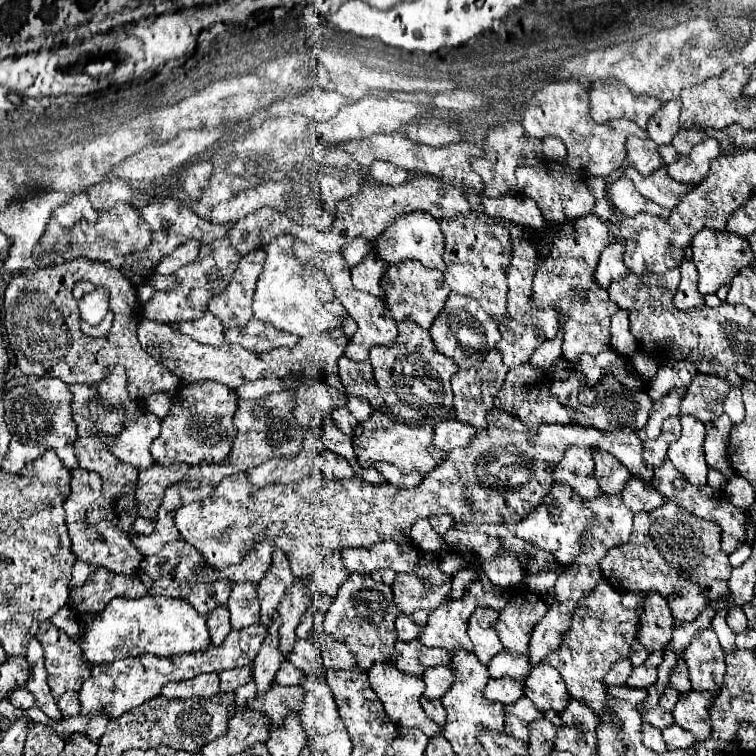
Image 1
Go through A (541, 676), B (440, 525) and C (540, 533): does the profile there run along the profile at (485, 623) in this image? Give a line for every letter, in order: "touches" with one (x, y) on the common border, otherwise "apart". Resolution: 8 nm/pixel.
A: apart
B: apart
C: apart

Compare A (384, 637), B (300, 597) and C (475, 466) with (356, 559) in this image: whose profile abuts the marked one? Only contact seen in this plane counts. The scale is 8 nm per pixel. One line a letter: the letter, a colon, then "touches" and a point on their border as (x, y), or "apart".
A: touches (360, 574)
B: apart
C: touches (356, 546)

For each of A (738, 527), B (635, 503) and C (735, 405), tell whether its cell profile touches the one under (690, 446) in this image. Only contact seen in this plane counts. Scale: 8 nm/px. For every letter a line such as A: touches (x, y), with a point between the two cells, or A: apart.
A: touches (684, 475)
B: apart
C: apart

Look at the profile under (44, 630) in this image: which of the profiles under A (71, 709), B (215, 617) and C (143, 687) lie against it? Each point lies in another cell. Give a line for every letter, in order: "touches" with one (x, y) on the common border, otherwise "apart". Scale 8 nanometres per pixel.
A: touches (67, 691)
B: apart
C: touches (85, 681)

